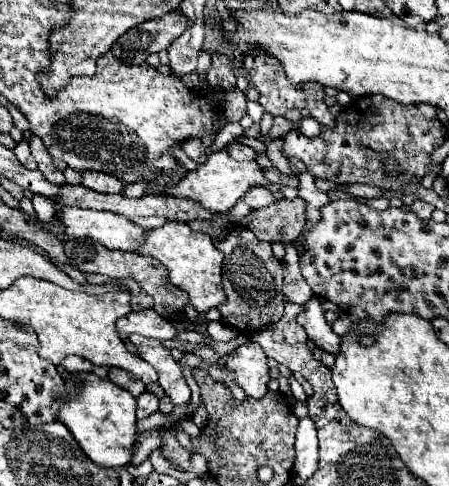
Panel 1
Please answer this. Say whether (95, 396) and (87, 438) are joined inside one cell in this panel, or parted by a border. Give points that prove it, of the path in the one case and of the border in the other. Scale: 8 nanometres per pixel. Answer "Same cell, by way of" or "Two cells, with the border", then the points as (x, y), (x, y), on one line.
Same cell, by way of (80, 416)

